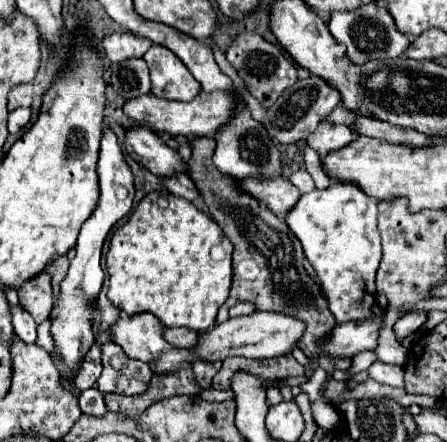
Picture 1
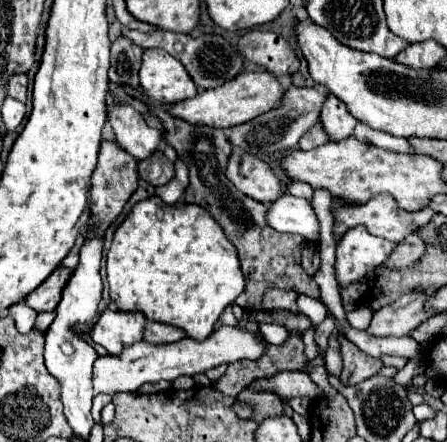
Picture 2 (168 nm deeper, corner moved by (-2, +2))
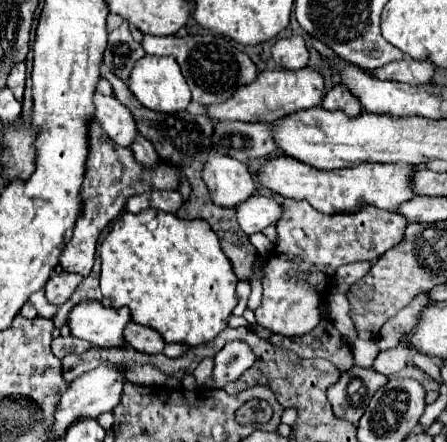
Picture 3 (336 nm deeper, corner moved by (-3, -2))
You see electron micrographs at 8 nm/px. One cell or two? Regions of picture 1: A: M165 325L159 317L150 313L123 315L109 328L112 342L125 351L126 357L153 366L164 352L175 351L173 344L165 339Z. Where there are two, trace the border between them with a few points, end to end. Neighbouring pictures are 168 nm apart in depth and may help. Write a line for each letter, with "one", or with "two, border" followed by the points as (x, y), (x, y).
A: one

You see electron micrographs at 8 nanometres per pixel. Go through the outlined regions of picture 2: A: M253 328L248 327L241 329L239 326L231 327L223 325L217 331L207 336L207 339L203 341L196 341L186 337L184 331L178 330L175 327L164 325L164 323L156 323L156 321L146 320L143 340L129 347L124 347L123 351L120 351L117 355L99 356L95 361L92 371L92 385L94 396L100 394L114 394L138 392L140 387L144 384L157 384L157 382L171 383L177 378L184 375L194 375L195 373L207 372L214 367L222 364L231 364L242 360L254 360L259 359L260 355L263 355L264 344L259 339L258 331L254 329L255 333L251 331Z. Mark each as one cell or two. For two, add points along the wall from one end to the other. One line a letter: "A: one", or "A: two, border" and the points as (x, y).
A: two, border (185, 335), (183, 338), (169, 343), (153, 344), (146, 340), (142, 341)

